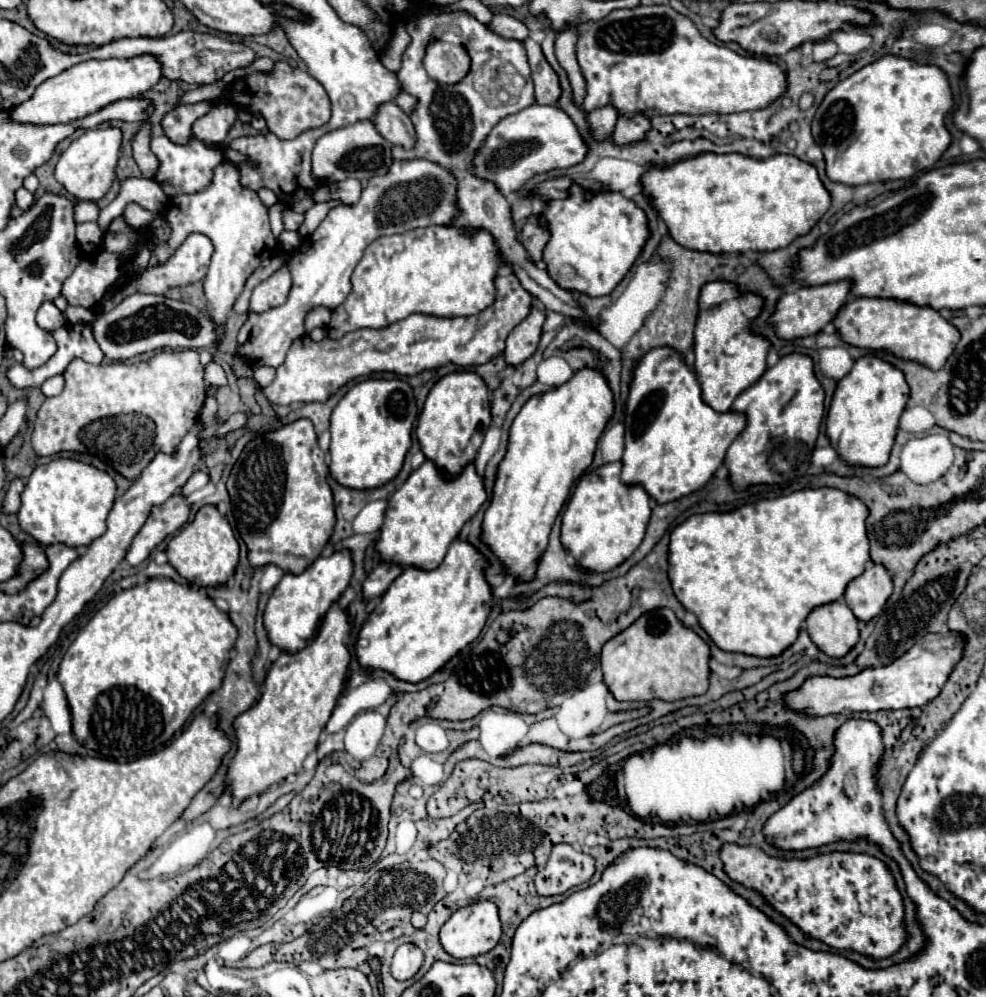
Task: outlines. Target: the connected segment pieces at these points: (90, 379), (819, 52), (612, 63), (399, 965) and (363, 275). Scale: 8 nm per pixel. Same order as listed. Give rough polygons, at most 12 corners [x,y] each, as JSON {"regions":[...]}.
{"regions":[[[197,350],[73,360],[37,412],[39,456],[127,480],[197,422]],[[831,38],[813,44],[817,62],[837,54],[837,44]],[[671,6],[579,34],[583,108],[735,114],[785,68],[701,36]],[[415,944],[397,948],[391,974],[409,980],[423,964],[423,952]],[[489,232],[371,242],[329,338],[495,300]]]}

